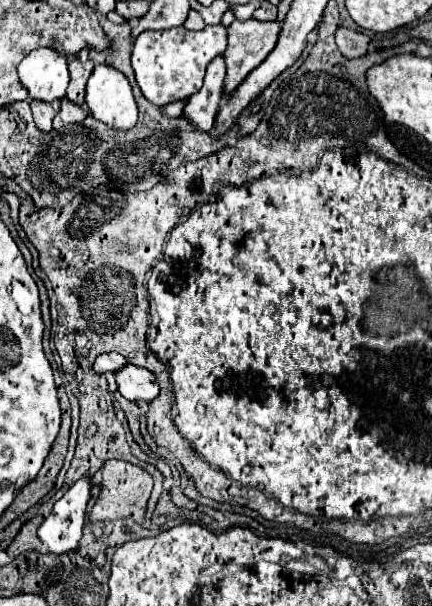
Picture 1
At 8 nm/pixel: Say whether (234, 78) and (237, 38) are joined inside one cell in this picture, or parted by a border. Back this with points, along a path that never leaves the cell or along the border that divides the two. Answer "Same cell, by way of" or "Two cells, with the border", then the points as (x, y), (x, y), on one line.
Same cell, by way of (231, 58)

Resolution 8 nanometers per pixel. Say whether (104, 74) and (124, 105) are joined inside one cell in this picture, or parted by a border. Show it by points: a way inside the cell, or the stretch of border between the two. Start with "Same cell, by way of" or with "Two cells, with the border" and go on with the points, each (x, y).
Same cell, by way of (111, 90)

